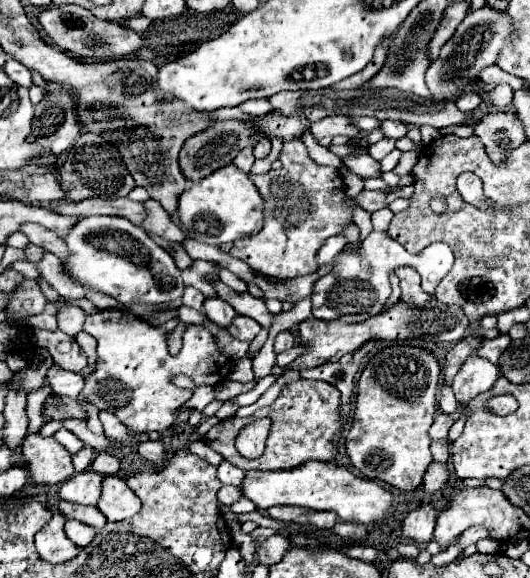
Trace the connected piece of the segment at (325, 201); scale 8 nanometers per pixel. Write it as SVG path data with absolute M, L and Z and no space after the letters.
M301 139L285 141L281 157L283 167L279 171L269 171L265 175L251 175L253 183L257 185L263 201L265 201L265 227L257 235L247 235L243 239L237 239L233 243L231 255L245 261L255 273L263 273L263 277L271 277L277 281L293 279L311 275L317 271L317 251L329 239L331 235L339 235L347 225L353 223L353 209L351 209L351 197L343 191L343 179L341 173L333 167L317 165L303 145Z

